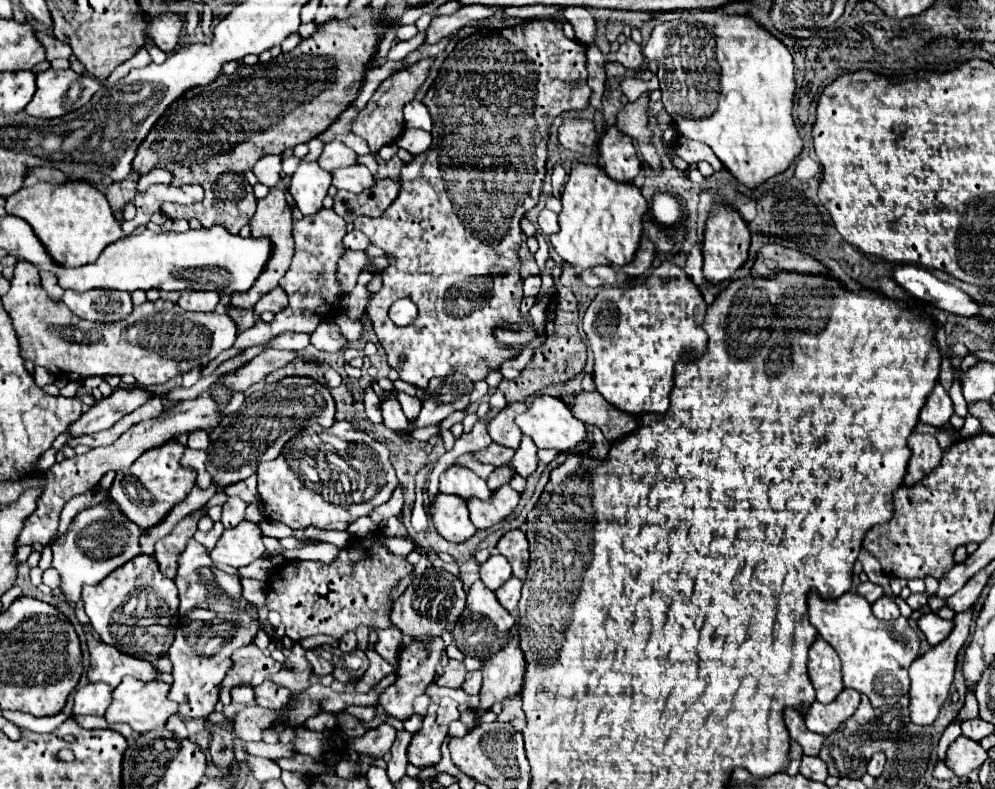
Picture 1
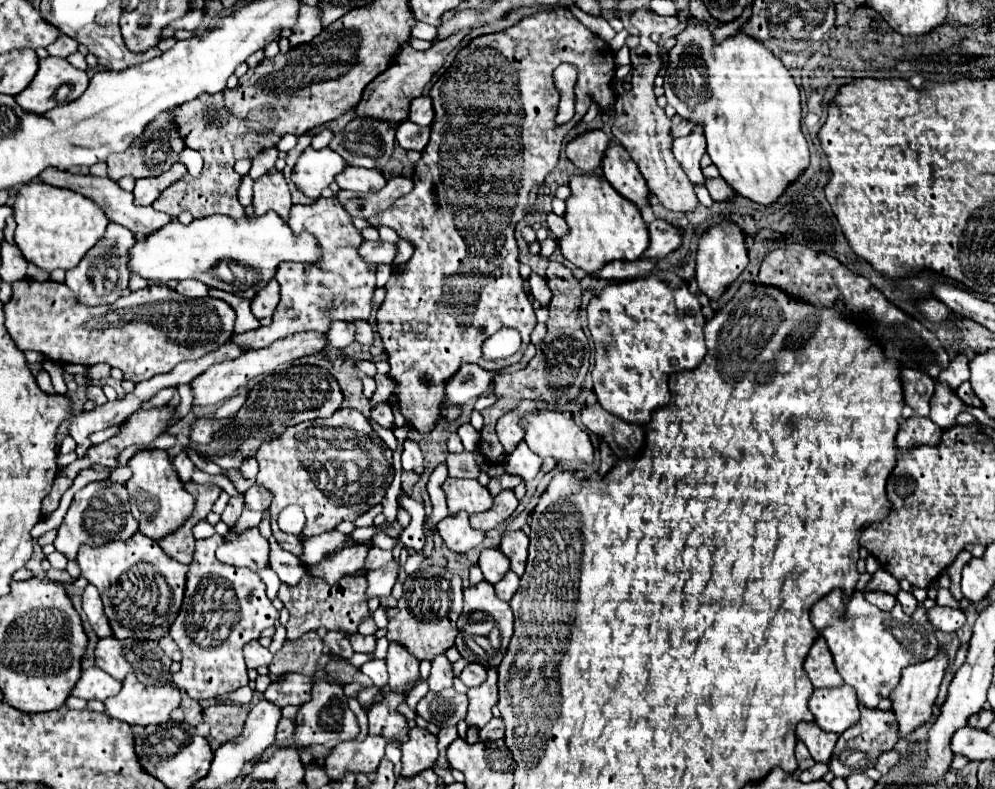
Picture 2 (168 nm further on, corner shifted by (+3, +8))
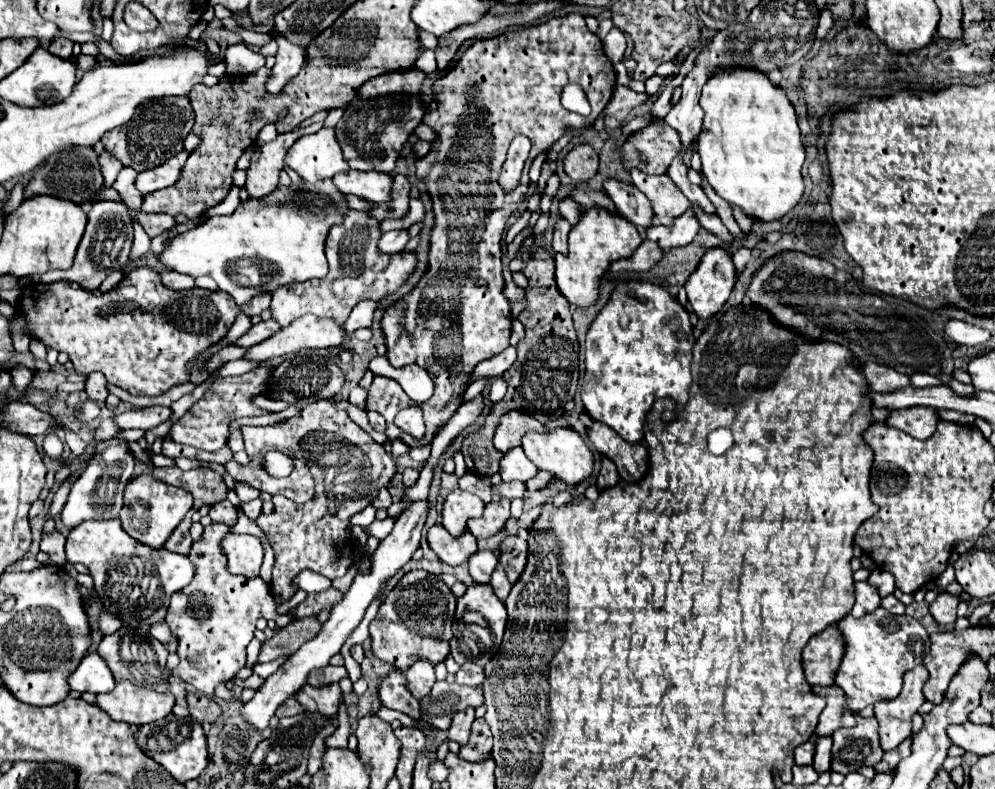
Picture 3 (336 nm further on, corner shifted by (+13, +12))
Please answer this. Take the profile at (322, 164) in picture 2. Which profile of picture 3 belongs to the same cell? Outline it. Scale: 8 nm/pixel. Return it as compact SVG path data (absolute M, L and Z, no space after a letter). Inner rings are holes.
M322 128L316 134L296 140L286 154L286 164L306 182L318 182L332 178L338 172L350 170L348 162L342 156L334 128Z

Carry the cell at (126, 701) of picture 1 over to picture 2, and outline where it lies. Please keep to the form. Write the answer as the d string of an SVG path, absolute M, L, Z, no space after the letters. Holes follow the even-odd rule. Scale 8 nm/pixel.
M134 674L126 676L122 690L106 702L106 714L128 724L164 724L180 704L180 692L172 684L144 686Z

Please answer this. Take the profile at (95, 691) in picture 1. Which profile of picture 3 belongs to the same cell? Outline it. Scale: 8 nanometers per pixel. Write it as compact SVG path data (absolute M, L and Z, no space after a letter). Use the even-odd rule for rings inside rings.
M90 652L82 658L76 672L68 678L68 684L72 690L94 692L94 694L112 692L112 688L116 686L108 664L98 652Z

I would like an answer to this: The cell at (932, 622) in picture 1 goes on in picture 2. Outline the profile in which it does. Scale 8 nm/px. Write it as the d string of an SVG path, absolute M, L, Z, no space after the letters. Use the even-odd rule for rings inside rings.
M934 606L934 608L928 610L928 620L934 626L934 630L956 632L966 622L966 616L964 616L962 610L956 610L956 608Z

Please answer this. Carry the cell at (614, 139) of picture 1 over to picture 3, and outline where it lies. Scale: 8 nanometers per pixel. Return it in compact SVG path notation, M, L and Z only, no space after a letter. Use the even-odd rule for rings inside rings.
M604 180L606 194L616 204L622 218L632 222L636 228L648 230L652 226L654 214L646 196L634 184L622 184L618 180Z

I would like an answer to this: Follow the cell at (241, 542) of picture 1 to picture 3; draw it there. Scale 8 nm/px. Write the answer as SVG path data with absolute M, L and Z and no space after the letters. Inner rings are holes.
M228 534L224 538L224 550L228 558L228 570L234 574L244 574L256 578L260 574L264 546L256 536L250 534Z

